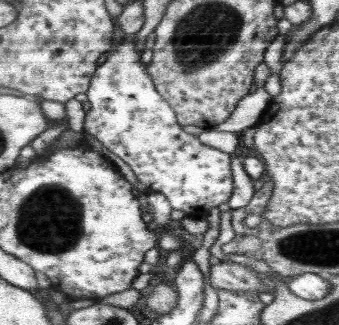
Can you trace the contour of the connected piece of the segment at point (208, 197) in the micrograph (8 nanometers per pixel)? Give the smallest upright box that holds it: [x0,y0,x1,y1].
[83,34,234,219]

